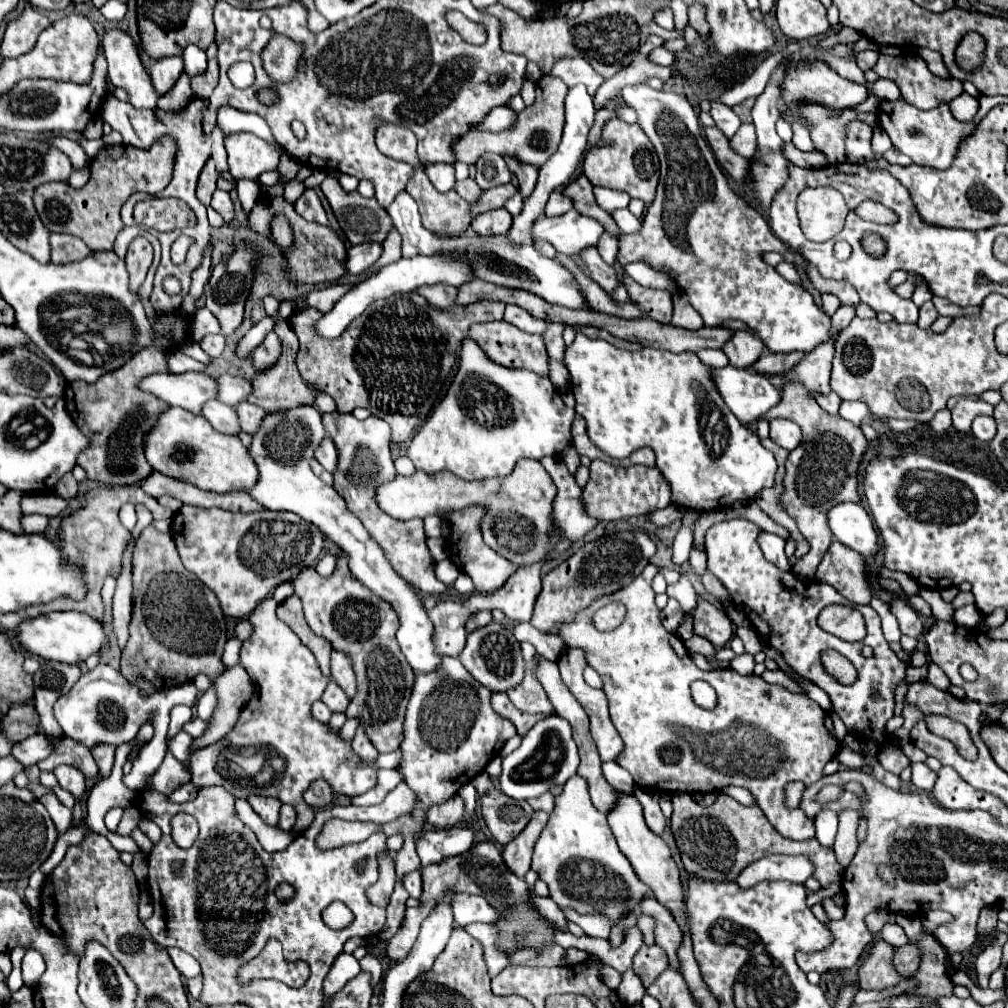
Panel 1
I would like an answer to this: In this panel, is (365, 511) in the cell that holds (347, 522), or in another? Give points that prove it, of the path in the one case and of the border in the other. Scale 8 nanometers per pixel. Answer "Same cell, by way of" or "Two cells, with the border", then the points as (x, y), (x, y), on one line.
Two cells, with the border (332, 486), (335, 492), (346, 502), (348, 509), (366, 526), (368, 533), (382, 546), (382, 549), (385, 549), (387, 558), (390, 560)

